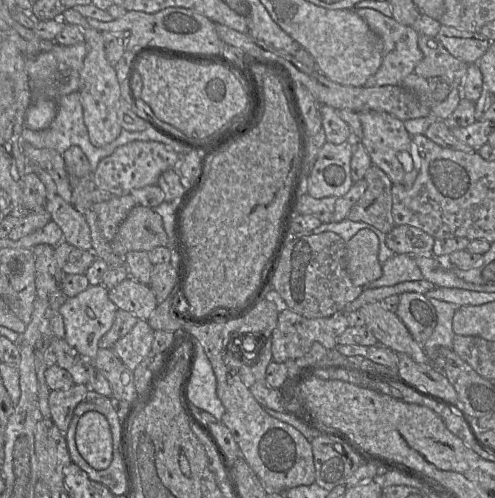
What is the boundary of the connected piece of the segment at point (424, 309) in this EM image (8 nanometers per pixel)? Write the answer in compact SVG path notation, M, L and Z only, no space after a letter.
M405 292L399 297L396 314L412 337L423 345L431 336L437 324L435 308L423 293Z

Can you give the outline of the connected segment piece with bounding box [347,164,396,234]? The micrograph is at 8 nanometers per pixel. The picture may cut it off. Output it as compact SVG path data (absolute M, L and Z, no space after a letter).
M372 164L365 173L367 188L352 206L347 218L365 222L378 230L389 233L395 226L392 216L392 181L377 165Z

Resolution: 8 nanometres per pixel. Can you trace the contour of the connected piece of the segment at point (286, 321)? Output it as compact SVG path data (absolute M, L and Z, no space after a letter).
M289 308L278 314L278 321L271 333L271 352L273 361L284 363L288 359L296 359L307 354L314 342L319 342L327 350L338 344L338 337L349 327L347 313L337 311L329 317L306 318Z

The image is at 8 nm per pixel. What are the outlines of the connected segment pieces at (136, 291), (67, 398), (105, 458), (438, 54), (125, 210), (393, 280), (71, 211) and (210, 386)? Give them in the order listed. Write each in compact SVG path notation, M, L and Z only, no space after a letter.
M132 277L109 289L108 296L119 310L130 312L139 320L148 320L158 305L149 285L142 284Z
M74 384L67 390L53 390L49 394L49 408L54 424L66 433L76 406L84 400L90 388L85 384Z
M88 411L79 419L76 445L81 457L95 470L107 469L113 458L113 438L104 415Z
M419 34L418 46L423 53L423 59L414 70L417 75L426 79L443 77L456 86L462 85L469 64L454 57L437 36Z
M130 194L122 197L113 196L106 202L94 203L93 210L106 241L111 243L120 224L136 205L136 201Z
M404 253L394 254L381 264L383 271L381 277L362 287L365 289L378 288L423 279L422 272L417 266L414 257Z
M58 194L49 197L46 209L61 229L64 241L82 250L92 251L90 228L83 215Z
M197 342L197 355L188 386L188 397L194 407L212 414L221 421L225 407L217 396L217 381L203 347Z

